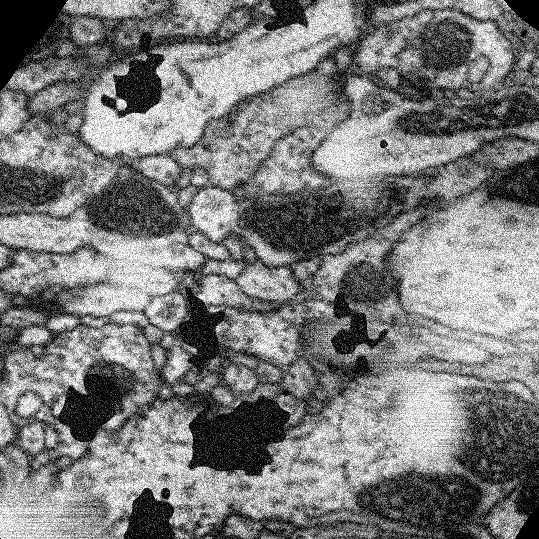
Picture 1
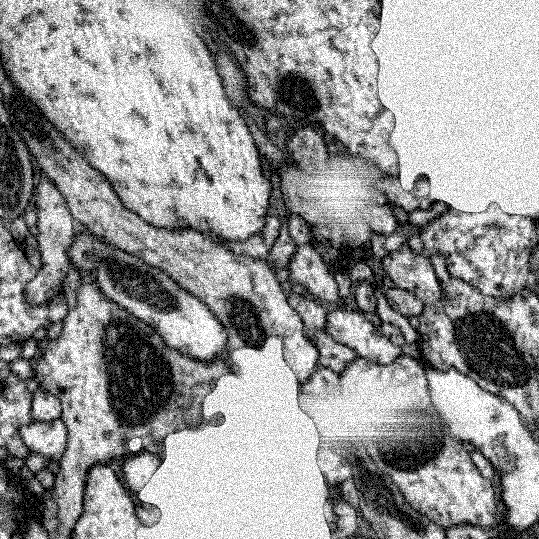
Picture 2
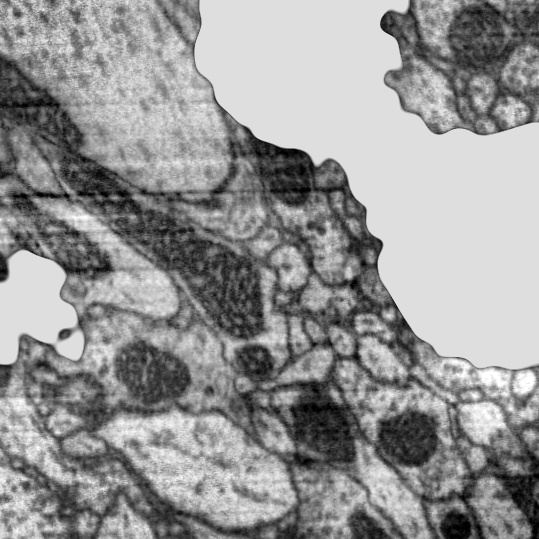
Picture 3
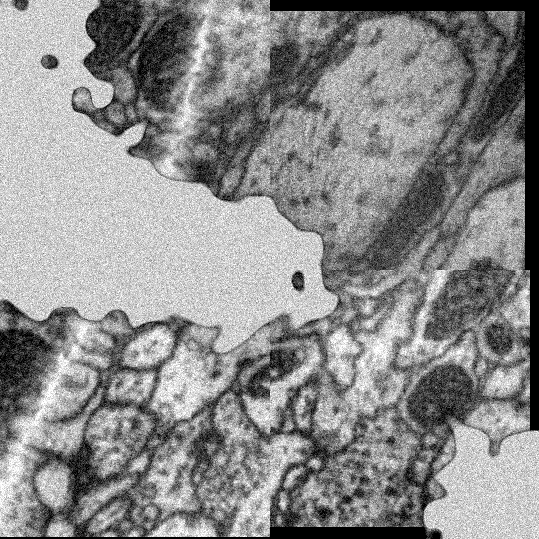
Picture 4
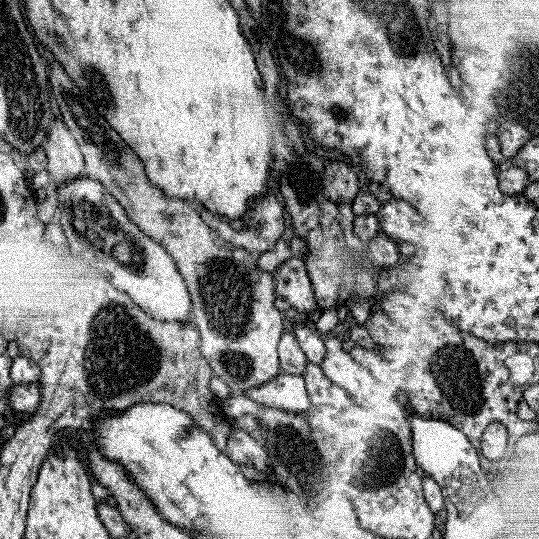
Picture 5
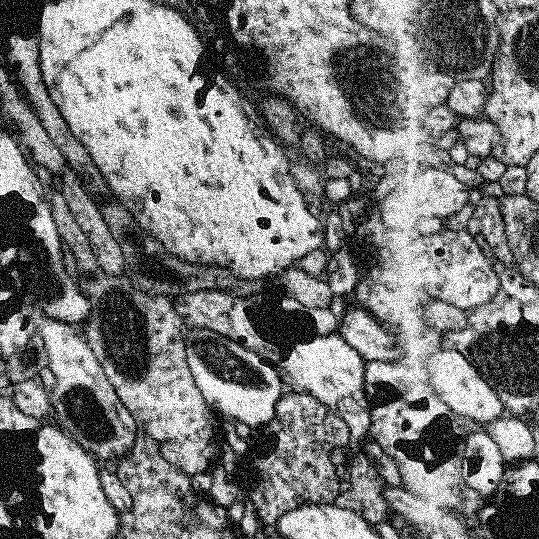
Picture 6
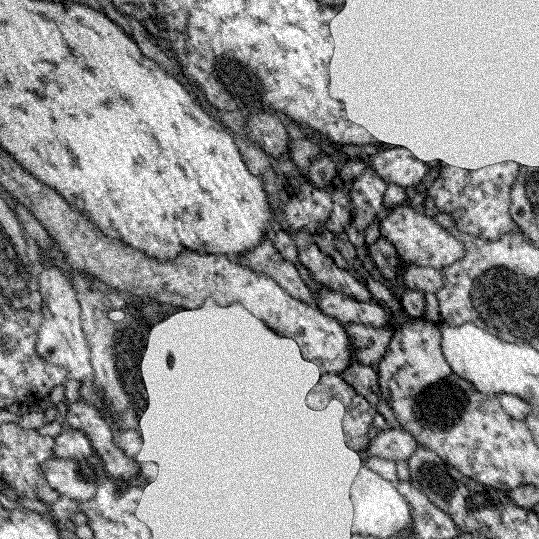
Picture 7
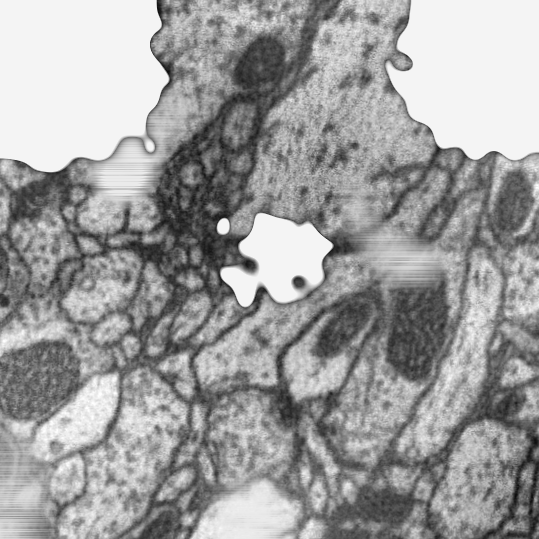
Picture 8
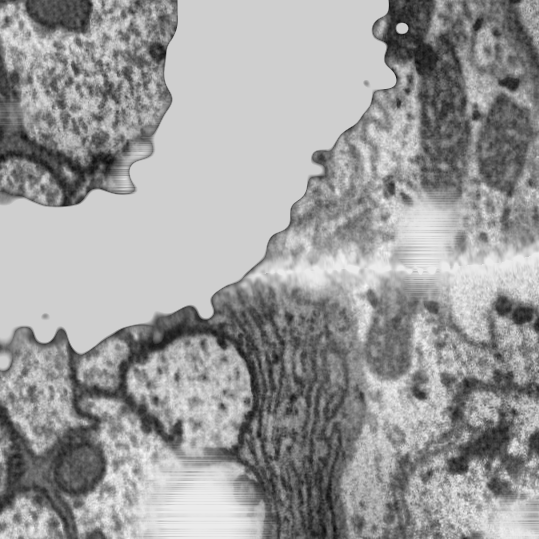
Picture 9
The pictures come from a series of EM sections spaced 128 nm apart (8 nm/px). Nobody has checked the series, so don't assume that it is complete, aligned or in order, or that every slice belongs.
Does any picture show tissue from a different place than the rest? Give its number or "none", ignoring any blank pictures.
9

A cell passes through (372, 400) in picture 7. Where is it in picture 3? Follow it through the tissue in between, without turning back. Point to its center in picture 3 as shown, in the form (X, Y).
(315, 368)

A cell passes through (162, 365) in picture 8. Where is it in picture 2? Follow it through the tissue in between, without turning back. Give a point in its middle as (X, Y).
(331, 354)

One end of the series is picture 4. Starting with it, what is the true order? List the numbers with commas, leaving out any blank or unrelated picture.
4, 6, 8, 7, 2, 5, 3, 1

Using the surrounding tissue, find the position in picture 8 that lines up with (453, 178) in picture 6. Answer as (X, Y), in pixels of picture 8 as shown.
(78, 200)

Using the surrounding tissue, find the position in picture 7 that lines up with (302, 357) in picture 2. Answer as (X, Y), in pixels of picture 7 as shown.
(320, 348)

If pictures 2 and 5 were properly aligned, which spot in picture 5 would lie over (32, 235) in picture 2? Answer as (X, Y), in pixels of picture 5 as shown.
(43, 190)

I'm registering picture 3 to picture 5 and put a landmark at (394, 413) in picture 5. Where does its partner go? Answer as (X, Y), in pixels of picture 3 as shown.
(425, 390)

